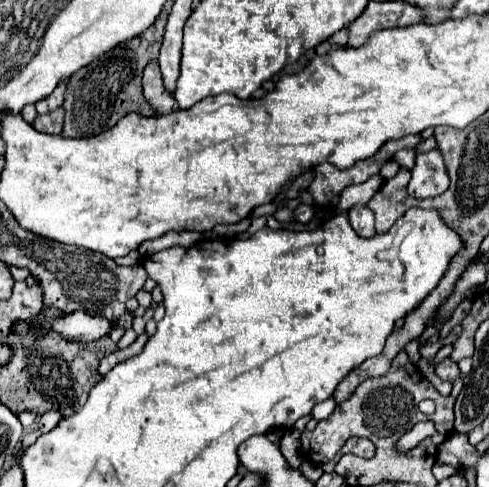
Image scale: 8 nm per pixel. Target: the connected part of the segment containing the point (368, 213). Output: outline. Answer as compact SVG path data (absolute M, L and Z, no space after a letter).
M364 204L364 206L352 206L348 210L348 220L352 224L352 228L356 230L358 236L374 236L376 230L374 230L374 212Z

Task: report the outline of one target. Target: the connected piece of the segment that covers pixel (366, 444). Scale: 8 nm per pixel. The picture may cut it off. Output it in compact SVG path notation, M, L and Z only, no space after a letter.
M350 438L342 446L340 454L356 454L356 456L362 456L362 458L372 458L376 454L376 446L368 438Z

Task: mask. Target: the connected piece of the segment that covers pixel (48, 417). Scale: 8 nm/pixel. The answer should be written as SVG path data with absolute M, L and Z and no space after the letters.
M46 412L46 414L42 414L42 418L40 418L40 422L38 422L38 432L40 434L44 434L44 432L50 432L58 422L60 422L60 414L58 412Z

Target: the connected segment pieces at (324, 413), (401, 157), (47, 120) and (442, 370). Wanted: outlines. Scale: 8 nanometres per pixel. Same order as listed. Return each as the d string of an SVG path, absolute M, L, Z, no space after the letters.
M330 398L328 402L322 402L322 404L318 404L314 410L312 410L312 418L314 420L324 420L324 418L328 418L330 414L332 414L332 410L336 408L336 404L334 404L334 398Z
M400 150L400 152L396 152L396 156L394 156L394 160L396 160L400 166L404 166L404 168L412 168L412 166L414 166L414 158L416 158L416 152L414 152L414 150Z
M60 108L56 112L38 116L32 126L40 132L46 132L46 134L60 134L62 132L62 122L64 122L64 110Z
M446 358L444 362L440 362L438 364L438 368L436 368L436 374L442 378L442 380L446 380L446 382L456 382L458 378L460 378L460 370L458 370L458 364L456 362L452 362L450 358Z

